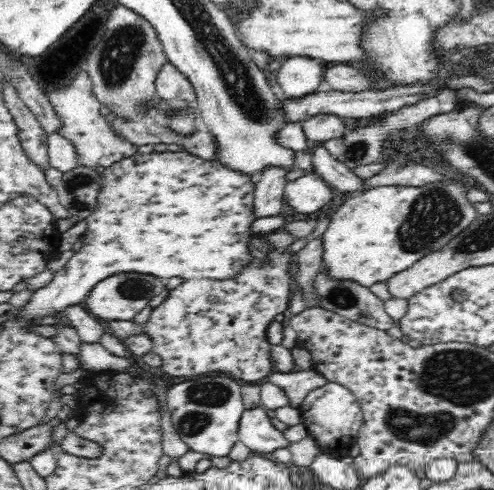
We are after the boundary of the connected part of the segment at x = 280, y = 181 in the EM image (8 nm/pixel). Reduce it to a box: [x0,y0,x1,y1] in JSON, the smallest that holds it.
[253,166,287,218]

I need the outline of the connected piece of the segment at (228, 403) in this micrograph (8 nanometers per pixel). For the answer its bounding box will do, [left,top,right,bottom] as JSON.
[167,374,244,457]

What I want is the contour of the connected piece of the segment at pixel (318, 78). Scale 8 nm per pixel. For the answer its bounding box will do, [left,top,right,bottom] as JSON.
[277,56,326,100]

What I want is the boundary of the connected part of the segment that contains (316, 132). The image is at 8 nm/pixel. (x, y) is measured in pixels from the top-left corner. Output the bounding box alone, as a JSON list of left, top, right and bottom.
[302,113,348,143]

